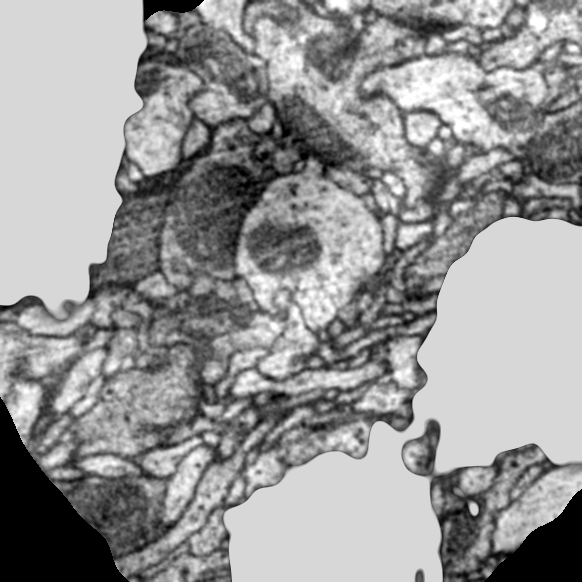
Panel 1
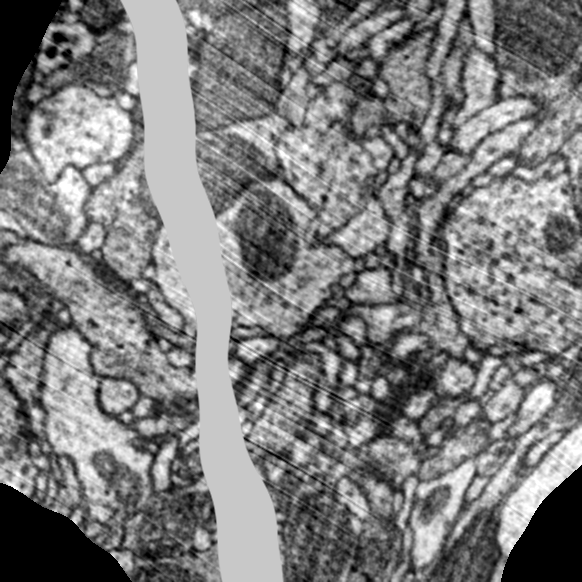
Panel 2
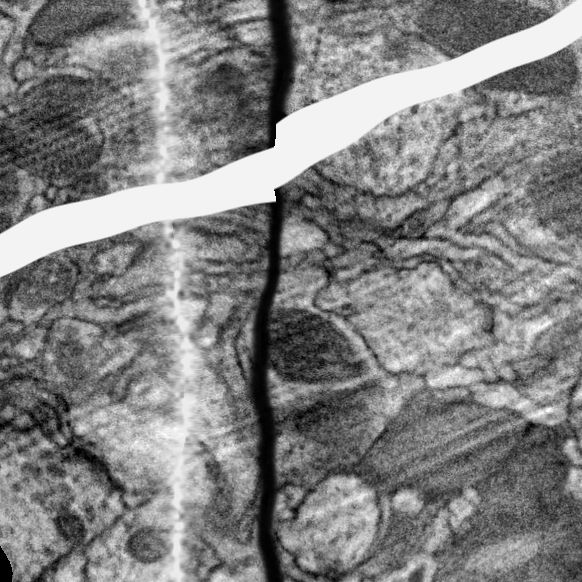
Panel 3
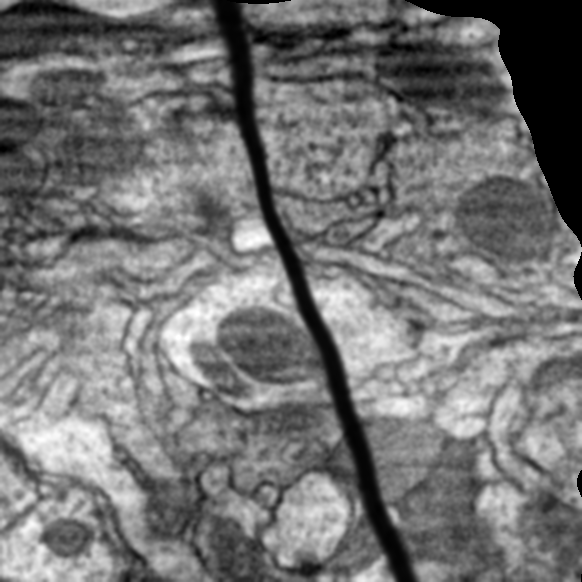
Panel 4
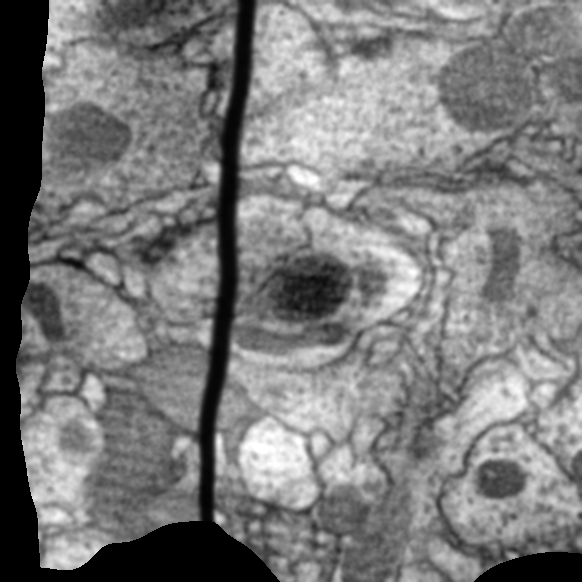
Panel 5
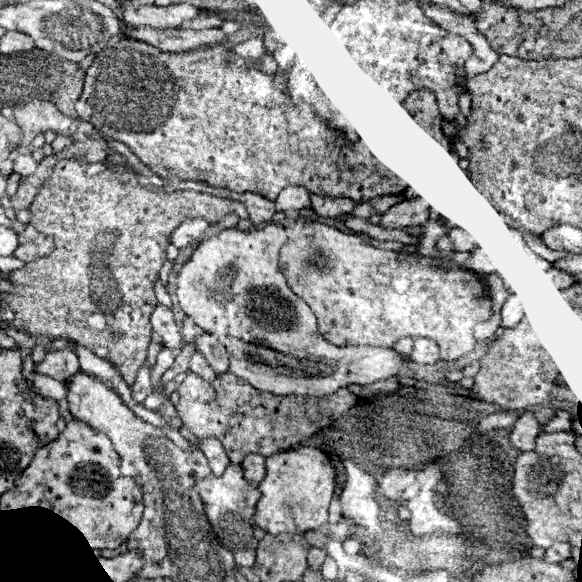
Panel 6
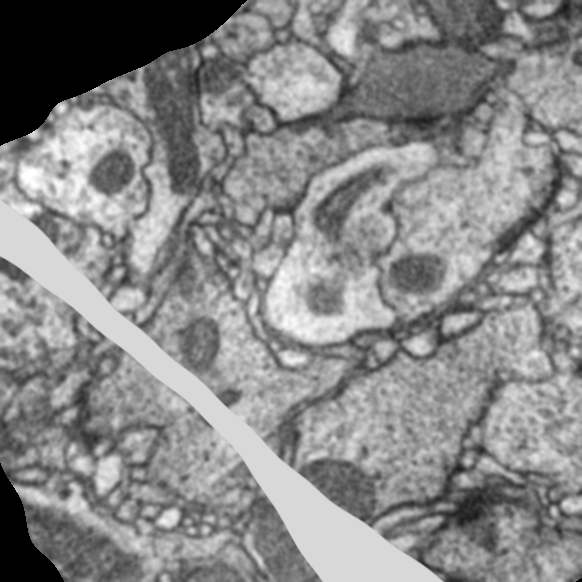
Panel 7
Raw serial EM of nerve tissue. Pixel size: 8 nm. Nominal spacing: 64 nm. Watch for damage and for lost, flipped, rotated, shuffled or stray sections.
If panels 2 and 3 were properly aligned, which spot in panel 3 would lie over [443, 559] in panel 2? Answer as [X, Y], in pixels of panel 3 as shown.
[100, 24]

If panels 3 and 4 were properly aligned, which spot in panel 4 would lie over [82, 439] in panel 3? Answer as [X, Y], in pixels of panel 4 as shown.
[2, 431]

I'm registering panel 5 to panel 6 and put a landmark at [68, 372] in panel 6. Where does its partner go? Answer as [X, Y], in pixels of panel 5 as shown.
[528, 374]

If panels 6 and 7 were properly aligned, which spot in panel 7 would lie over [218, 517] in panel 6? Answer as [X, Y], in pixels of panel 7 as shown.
[206, 97]

